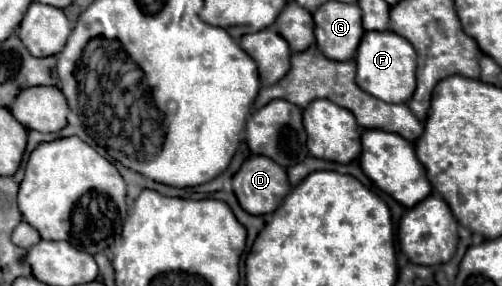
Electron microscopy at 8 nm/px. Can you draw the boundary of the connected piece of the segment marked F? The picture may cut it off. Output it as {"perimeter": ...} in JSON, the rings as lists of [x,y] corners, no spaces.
{"perimeter":[[[367,31],[355,55],[357,61],[357,85],[369,95],[385,103],[407,103],[415,91],[417,53],[407,39],[391,31]]]}

